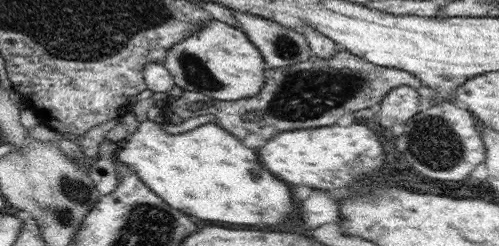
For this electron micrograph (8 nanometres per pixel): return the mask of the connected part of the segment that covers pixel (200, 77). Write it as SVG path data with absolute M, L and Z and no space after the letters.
M212 19L204 28L169 48L163 66L183 91L196 91L221 101L256 96L265 84L265 60L242 28Z

